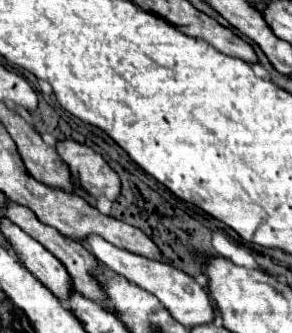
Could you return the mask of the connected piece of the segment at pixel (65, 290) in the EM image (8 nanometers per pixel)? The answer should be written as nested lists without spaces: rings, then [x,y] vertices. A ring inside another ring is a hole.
[[[3,222],[1,234],[5,234],[5,240],[11,244],[11,250],[15,252],[17,260],[21,260],[21,264],[43,286],[47,286],[63,304],[67,304],[73,284],[65,266],[51,252],[47,252],[37,240],[25,234],[19,226],[11,222]]]

